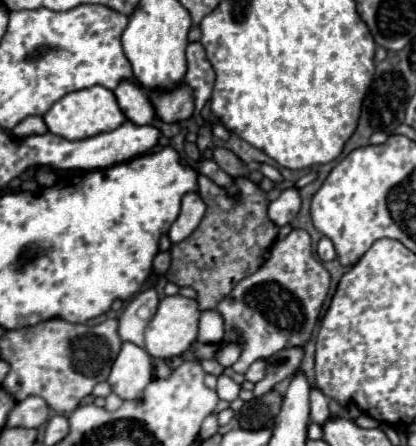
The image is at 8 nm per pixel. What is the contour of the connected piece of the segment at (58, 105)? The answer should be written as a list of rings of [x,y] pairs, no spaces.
[[[91,86],[79,92],[71,92],[67,96],[63,96],[61,100],[57,100],[49,112],[43,116],[49,132],[63,136],[67,140],[83,140],[83,138],[91,138],[97,136],[101,132],[111,132],[117,126],[121,126],[127,118],[121,112],[115,94],[111,90],[107,90],[105,86]]]

